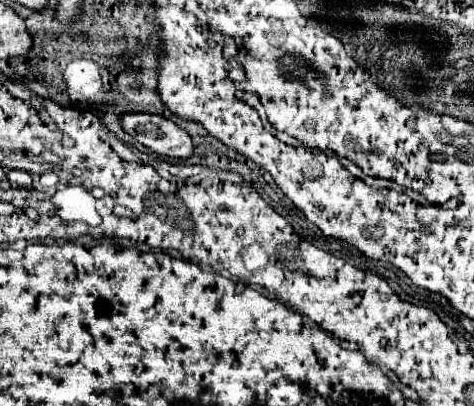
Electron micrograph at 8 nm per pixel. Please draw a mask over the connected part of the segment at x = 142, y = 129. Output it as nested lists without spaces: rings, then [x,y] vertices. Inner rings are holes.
[[[128,112],[120,116],[120,126],[136,142],[152,152],[168,158],[186,160],[192,156],[194,144],[186,130],[176,126],[170,118],[148,112]]]

